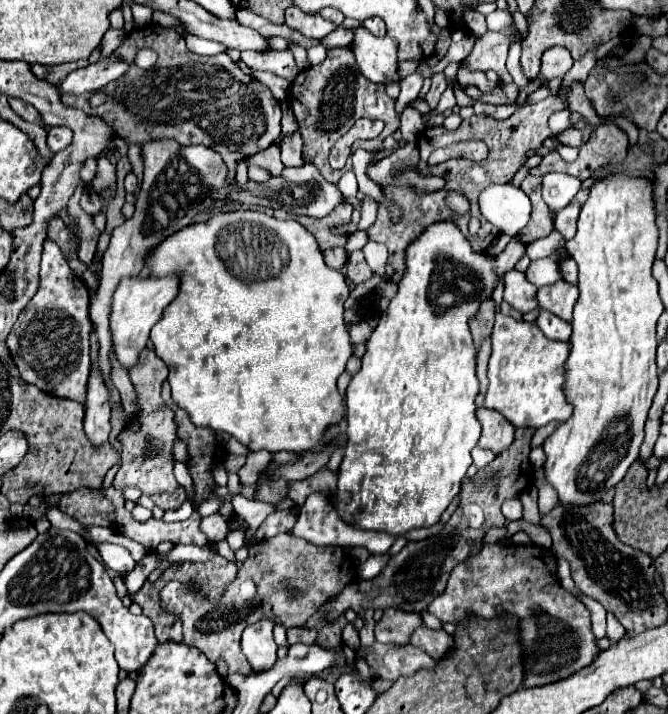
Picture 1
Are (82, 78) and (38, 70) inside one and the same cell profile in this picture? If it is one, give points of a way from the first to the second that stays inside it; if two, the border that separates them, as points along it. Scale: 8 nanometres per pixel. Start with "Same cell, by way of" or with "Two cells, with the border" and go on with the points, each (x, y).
Two cells, with the border (57, 86), (63, 82), (63, 79), (71, 71), (90, 65)

